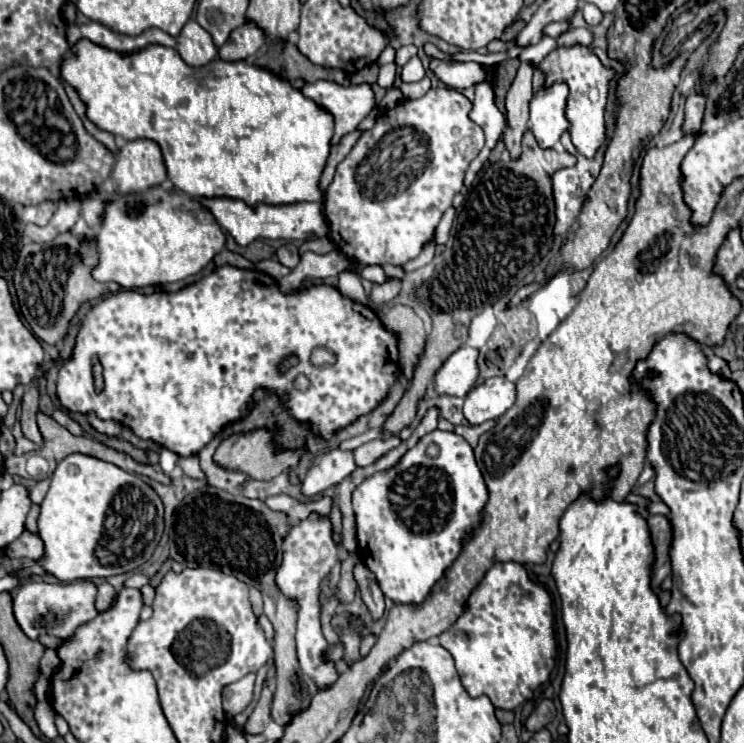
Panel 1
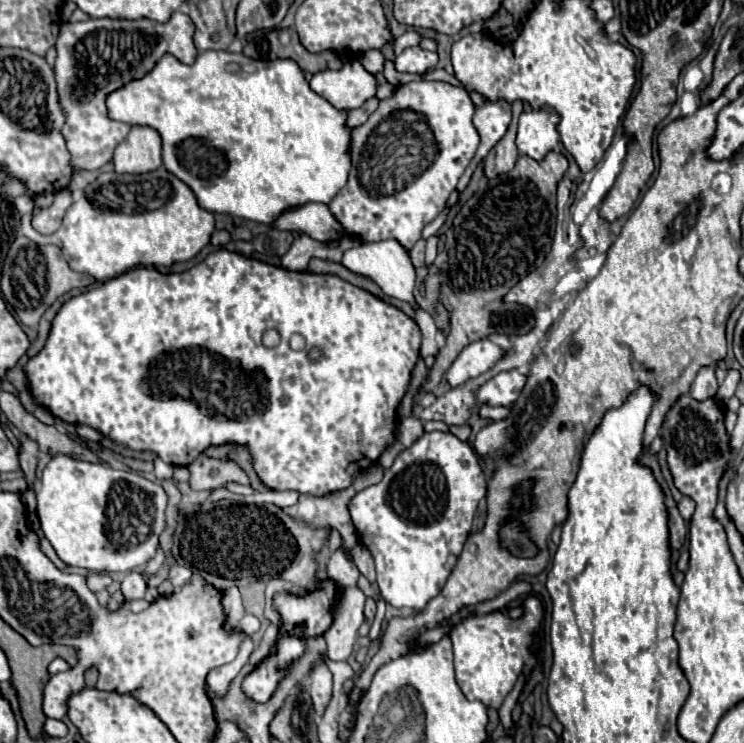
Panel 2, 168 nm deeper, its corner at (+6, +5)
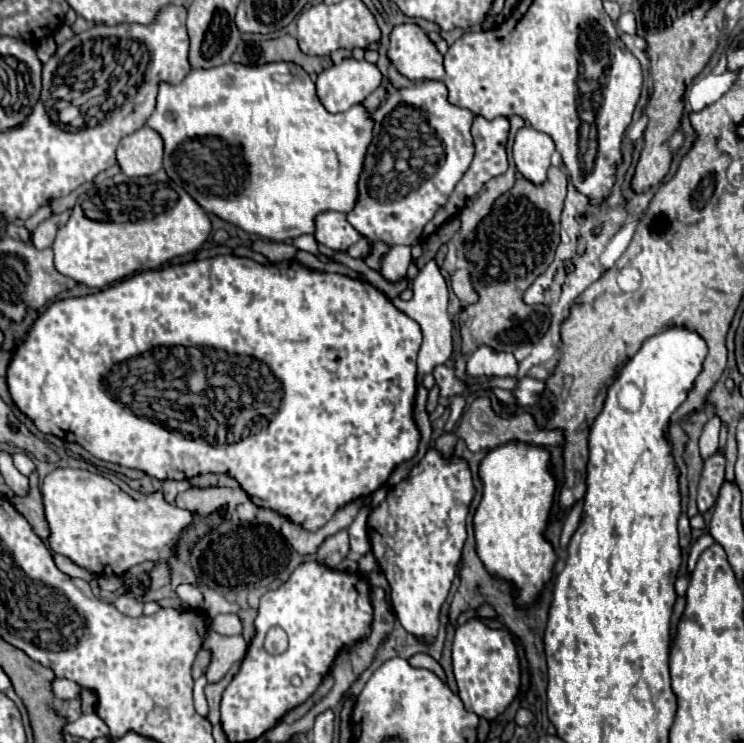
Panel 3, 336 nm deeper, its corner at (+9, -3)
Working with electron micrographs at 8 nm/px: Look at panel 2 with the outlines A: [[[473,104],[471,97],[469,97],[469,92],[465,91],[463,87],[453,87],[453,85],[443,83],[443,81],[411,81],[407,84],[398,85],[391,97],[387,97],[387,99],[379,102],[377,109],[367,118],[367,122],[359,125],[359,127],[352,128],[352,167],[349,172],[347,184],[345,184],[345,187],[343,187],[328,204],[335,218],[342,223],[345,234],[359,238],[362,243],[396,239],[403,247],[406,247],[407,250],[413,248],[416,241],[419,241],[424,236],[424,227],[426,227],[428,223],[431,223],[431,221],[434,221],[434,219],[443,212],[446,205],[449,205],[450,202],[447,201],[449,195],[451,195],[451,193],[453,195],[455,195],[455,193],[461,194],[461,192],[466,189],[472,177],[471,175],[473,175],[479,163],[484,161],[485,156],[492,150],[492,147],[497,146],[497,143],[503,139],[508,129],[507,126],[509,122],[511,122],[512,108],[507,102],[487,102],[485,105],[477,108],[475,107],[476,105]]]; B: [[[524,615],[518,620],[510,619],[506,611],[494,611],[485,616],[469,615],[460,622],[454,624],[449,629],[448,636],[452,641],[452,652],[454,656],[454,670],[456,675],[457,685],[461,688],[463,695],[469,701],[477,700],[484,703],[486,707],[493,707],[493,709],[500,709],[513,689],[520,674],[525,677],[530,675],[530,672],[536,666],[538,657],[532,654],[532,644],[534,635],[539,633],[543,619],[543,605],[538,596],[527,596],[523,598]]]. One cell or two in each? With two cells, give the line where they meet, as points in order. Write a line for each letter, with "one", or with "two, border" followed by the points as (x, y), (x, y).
A: two, border (476, 108), (471, 122), (479, 137), (479, 144), (458, 179), (456, 192)
B: one

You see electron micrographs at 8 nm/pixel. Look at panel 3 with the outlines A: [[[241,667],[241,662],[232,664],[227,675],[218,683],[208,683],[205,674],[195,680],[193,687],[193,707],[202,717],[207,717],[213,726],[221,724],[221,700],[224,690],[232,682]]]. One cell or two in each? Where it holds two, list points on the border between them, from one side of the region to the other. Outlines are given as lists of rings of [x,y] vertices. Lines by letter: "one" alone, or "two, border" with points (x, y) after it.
A: two, border (208, 683), (204, 688), (208, 705), (207, 716)

